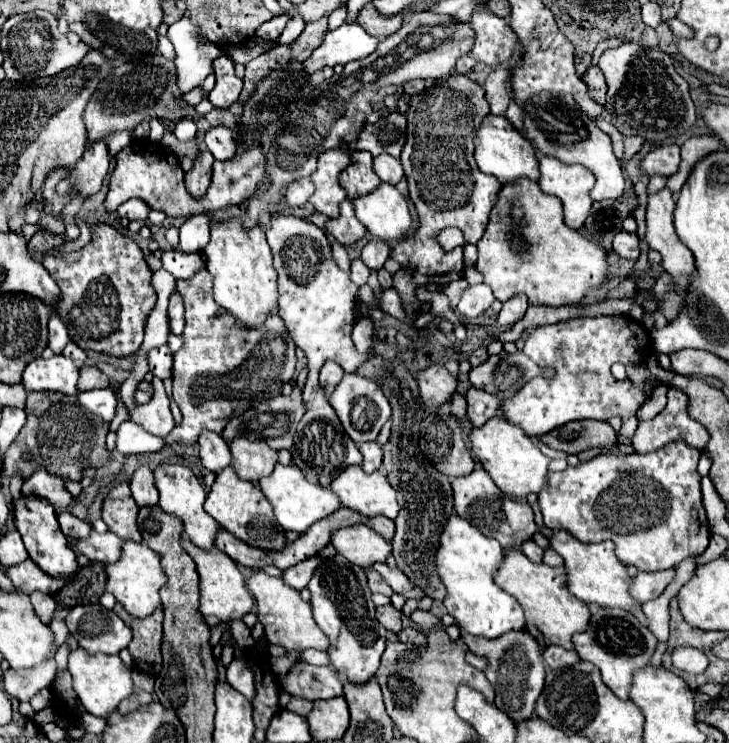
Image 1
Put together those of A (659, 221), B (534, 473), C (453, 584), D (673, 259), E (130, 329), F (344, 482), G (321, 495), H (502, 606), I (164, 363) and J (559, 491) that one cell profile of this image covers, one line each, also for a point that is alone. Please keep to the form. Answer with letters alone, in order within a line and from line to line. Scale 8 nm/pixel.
A D
B
C H
E
F
G
I
J

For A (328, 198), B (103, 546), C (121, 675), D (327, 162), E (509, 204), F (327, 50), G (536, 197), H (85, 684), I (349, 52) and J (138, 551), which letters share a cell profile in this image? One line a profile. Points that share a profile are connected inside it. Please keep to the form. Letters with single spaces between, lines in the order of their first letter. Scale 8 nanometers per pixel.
A D
B
C H
E G
F I
J

